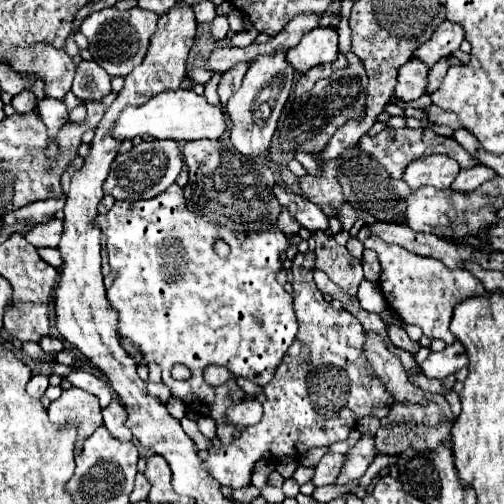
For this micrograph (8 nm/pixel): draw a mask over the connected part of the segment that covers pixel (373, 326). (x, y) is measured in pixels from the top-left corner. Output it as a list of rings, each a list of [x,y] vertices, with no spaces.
[[[360,310],[358,316],[360,324],[366,328],[366,330],[376,330],[376,332],[382,332],[382,336],[386,338],[386,324],[382,322],[382,318],[378,314],[372,314],[372,312],[366,312],[366,310]]]

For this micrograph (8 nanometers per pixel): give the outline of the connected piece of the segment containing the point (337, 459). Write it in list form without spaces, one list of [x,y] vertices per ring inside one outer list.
[[[326,454],[314,468],[314,476],[312,476],[312,484],[314,486],[326,486],[326,484],[334,484],[336,476],[340,474],[344,466],[344,454]]]

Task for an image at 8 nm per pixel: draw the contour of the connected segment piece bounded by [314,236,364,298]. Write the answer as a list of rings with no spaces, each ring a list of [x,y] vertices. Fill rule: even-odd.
[[[324,238],[322,246],[314,248],[316,254],[316,270],[322,270],[328,274],[328,278],[342,288],[350,298],[356,298],[358,286],[364,278],[362,264],[358,260],[352,260],[348,256],[346,246],[340,246],[334,242],[334,238]]]

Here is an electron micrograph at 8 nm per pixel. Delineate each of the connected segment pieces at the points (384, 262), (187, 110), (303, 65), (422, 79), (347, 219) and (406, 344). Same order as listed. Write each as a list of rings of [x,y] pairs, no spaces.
[[[370,236],[364,242],[364,248],[370,248],[378,254],[378,260],[382,266],[382,274],[380,274],[378,282],[380,282],[382,294],[384,294],[388,306],[392,308],[392,312],[406,324],[420,326],[428,338],[440,338],[446,344],[456,342],[456,338],[448,330],[452,310],[464,296],[484,294],[486,292],[484,286],[464,268],[450,270],[436,258],[412,254],[398,244],[388,244],[374,236]]]
[[[174,90],[174,92],[162,92],[150,98],[142,106],[128,106],[120,112],[118,120],[114,122],[112,136],[116,140],[134,140],[142,136],[150,138],[170,138],[176,142],[188,142],[188,140],[218,140],[226,130],[224,114],[218,106],[212,106],[206,102],[204,96],[198,96],[192,90]]]
[[[314,28],[302,36],[300,44],[290,48],[286,60],[298,74],[308,72],[318,64],[326,64],[336,60],[338,50],[338,32],[336,28]]]
[[[420,58],[408,60],[408,64],[404,64],[404,68],[400,68],[394,96],[400,100],[406,100],[406,102],[418,100],[422,94],[426,94],[428,72],[430,72],[430,68]]]
[[[344,204],[344,208],[340,210],[340,222],[342,222],[342,228],[344,228],[344,230],[350,230],[350,228],[354,226],[356,220],[364,220],[366,224],[376,222],[376,218],[374,218],[372,214],[368,214],[368,212],[360,212],[360,210],[352,208],[350,204]]]
[[[388,326],[388,338],[390,338],[390,342],[392,342],[396,348],[406,350],[406,352],[410,352],[410,354],[416,354],[416,352],[420,350],[418,342],[412,342],[412,340],[408,338],[408,334],[406,334],[404,328]]]

